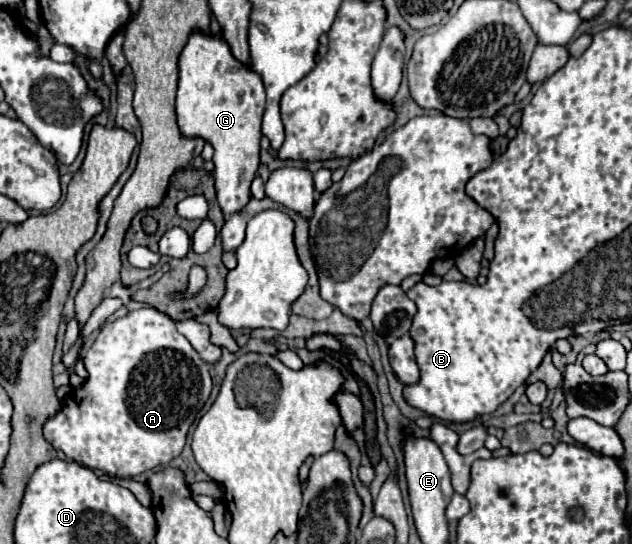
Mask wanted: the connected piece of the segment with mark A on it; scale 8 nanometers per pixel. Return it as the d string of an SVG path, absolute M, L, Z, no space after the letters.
M154 307L130 311L112 323L104 323L96 341L84 355L88 379L80 389L72 389L62 409L44 425L44 437L66 457L90 469L100 469L112 477L136 477L158 465L168 465L182 453L186 433L204 407L212 379L190 341L178 333L176 323Z

